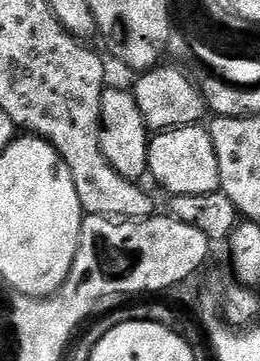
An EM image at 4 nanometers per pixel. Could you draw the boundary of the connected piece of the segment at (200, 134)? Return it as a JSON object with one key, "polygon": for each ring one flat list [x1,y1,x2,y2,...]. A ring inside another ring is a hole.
{"polygon":[[200,125,157,132,148,143,148,172,168,195,206,195,220,188,214,143,207,128]]}

